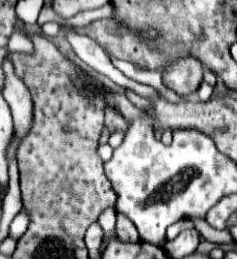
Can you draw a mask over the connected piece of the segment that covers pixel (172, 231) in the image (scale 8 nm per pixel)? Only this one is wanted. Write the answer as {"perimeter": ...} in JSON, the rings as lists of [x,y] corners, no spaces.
{"perimeter":[[[190,219],[179,220],[178,222],[172,224],[168,227],[166,232],[167,240],[176,238],[176,236],[187,228],[194,229],[194,225]]]}

